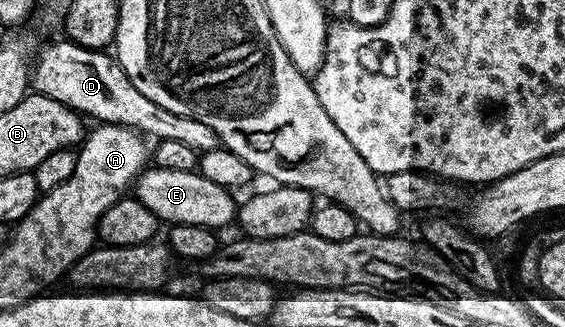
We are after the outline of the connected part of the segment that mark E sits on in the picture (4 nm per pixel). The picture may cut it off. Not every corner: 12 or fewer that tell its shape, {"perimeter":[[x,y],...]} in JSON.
{"perimeter":[[153,165],[134,196],[172,226],[233,225],[229,187]]}

